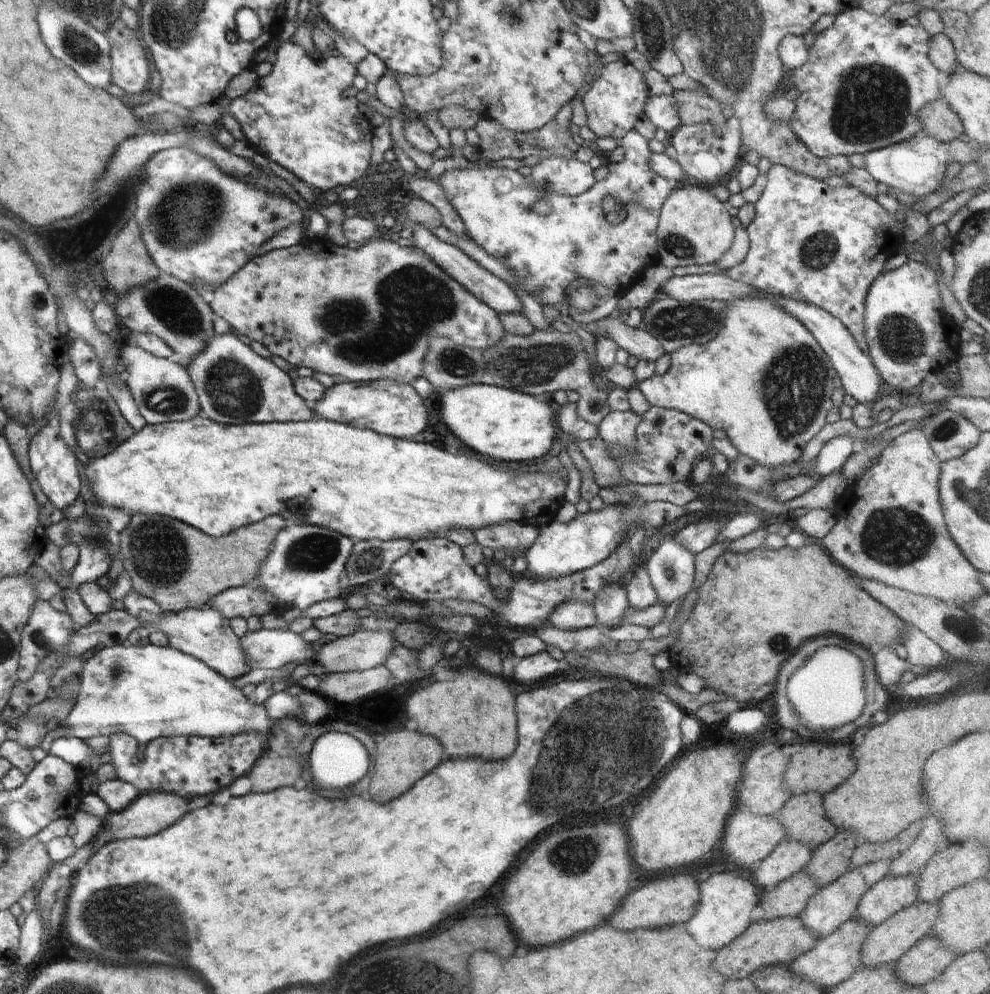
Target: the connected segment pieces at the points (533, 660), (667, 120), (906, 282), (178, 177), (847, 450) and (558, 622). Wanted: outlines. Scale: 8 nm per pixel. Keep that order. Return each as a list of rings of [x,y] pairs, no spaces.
[[[544,650],[534,656],[522,658],[514,667],[514,680],[520,684],[536,684],[536,682],[550,678],[550,676],[567,670],[569,667],[565,660],[558,661]]]
[[[649,95],[644,106],[644,118],[650,120],[658,130],[671,134],[682,125],[678,110],[680,104],[672,95]]]
[[[908,261],[880,274],[868,289],[864,312],[870,358],[886,384],[908,392],[920,386],[930,372],[959,360],[959,326],[946,313],[934,268]]]
[[[184,147],[166,148],[156,152],[142,167],[142,185],[138,188],[134,218],[140,226],[140,236],[147,245],[158,271],[178,278],[188,285],[204,284],[216,289],[240,270],[262,244],[280,234],[284,228],[302,220],[299,205],[282,196],[274,196],[264,188],[254,188],[252,182],[224,174],[212,160]]]
[[[838,436],[834,440],[828,440],[816,457],[814,470],[821,477],[831,475],[834,471],[842,468],[852,453],[854,453],[854,438],[852,436]]]
[[[570,600],[556,606],[550,612],[547,622],[560,630],[580,630],[597,625],[597,618],[593,604]]]

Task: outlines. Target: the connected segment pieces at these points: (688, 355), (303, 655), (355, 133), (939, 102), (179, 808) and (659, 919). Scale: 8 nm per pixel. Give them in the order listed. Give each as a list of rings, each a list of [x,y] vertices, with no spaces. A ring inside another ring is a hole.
[[[760,293],[726,302],[722,328],[712,340],[681,346],[670,353],[671,364],[666,374],[656,374],[636,387],[651,407],[685,412],[712,428],[722,428],[739,454],[746,454],[762,466],[780,468],[796,462],[804,447],[827,423],[837,372],[808,328]]]
[[[266,629],[246,632],[240,637],[244,658],[253,668],[282,668],[285,664],[307,664],[314,657],[315,646],[308,645],[290,629]]]
[[[289,41],[283,42],[275,53],[277,60],[272,66],[272,72],[259,77],[243,96],[231,100],[227,109],[229,114],[236,118],[252,148],[292,172],[316,192],[335,192],[352,186],[370,166],[374,129],[365,114],[358,110],[359,101],[352,86],[352,80],[357,74],[356,65],[344,56],[313,60],[302,46]]]
[[[940,97],[922,108],[920,122],[924,134],[943,143],[956,140],[965,133],[960,117]]]
[[[140,793],[134,802],[121,811],[120,822],[112,828],[108,828],[104,822],[100,834],[109,829],[112,830],[113,840],[147,837],[168,828],[168,824],[176,822],[178,816],[190,812],[189,805],[190,800],[172,793]]]
[[[678,873],[672,875],[672,878],[654,880],[648,886],[638,888],[626,898],[622,908],[614,914],[612,926],[618,930],[642,930],[642,928],[664,928],[664,926],[688,922],[696,914],[700,904],[700,881],[694,876]]]

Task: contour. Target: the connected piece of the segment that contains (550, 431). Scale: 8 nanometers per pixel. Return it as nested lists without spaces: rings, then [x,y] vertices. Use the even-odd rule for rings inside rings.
[[[476,383],[448,390],[440,394],[440,398],[440,414],[446,426],[450,430],[454,428],[454,434],[482,456],[502,462],[538,460],[551,450],[555,438],[560,436],[554,424],[554,412],[543,397]]]

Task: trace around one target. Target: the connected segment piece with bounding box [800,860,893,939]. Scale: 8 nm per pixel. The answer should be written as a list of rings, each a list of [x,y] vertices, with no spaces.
[[[878,860],[861,865],[860,868],[856,866],[839,876],[834,882],[830,882],[828,886],[819,887],[818,892],[808,900],[808,906],[800,915],[800,920],[804,922],[804,926],[808,930],[816,932],[820,939],[832,934],[844,922],[855,917],[860,899],[867,890],[870,890],[874,884],[885,877],[890,877],[890,864],[892,864],[892,861]]]

